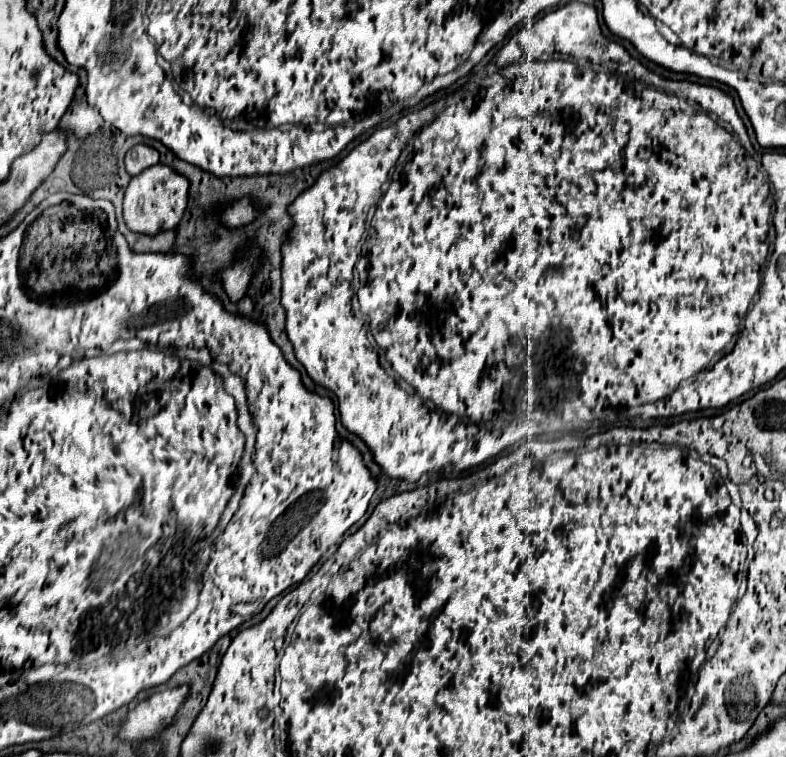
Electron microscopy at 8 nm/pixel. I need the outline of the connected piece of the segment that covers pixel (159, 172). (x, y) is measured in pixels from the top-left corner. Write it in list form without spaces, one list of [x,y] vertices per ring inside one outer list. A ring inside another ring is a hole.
[[[154,165],[134,177],[124,193],[124,223],[130,231],[140,235],[156,235],[160,231],[174,229],[186,209],[188,201],[188,181],[186,177],[180,177],[166,165]]]

